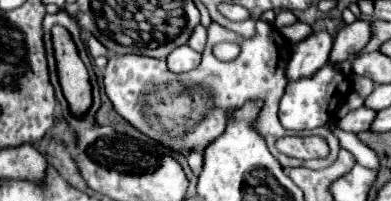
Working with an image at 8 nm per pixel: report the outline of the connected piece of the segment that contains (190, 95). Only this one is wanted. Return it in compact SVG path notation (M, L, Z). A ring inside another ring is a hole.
M256 20L256 36L250 40L240 38L238 34L232 34L224 30L218 24L210 24L206 28L208 40L206 48L202 54L202 62L198 68L186 74L174 74L166 68L166 60L158 58L144 58L136 54L114 54L108 60L108 66L104 70L104 86L106 86L106 96L114 104L114 110L130 122L136 130L146 134L148 138L160 142L162 146L170 148L172 152L190 152L190 150L204 150L220 132L224 132L228 124L228 112L234 112L236 108L242 108L244 102L250 100L264 100L264 108L260 110L260 116L254 120L252 126L258 128L260 136L266 140L268 150L272 156L280 162L280 166L292 168L292 166L308 166L308 168L326 168L330 166L340 150L338 138L326 128L316 128L312 134L322 136L328 146L330 154L320 160L296 160L282 156L276 148L274 142L280 136L302 136L300 132L288 132L282 128L278 122L278 102L282 98L282 82L288 82L284 72L288 66L288 56L290 56L290 42L268 22ZM220 40L232 40L242 46L242 52L236 60L232 62L220 62L212 54L212 46Z

